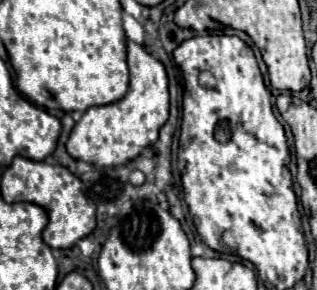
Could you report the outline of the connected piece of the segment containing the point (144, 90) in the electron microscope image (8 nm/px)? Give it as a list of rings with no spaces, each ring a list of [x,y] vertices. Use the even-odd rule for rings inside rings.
[[[128,42],[128,68],[130,68],[130,88],[126,96],[114,104],[92,106],[84,112],[80,122],[72,128],[66,142],[66,152],[74,160],[84,160],[100,168],[122,166],[134,160],[146,146],[158,140],[158,130],[168,120],[168,78],[162,62],[148,54],[144,46]]]

